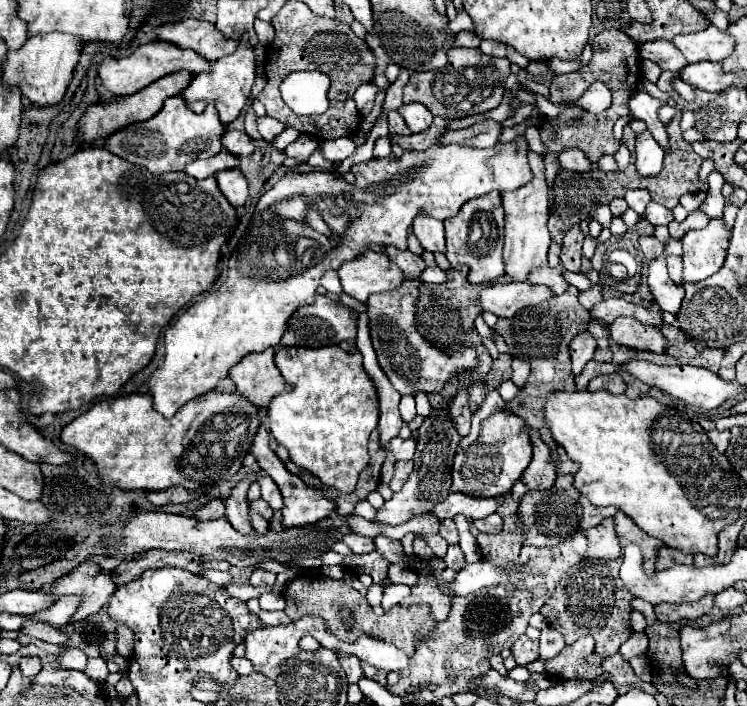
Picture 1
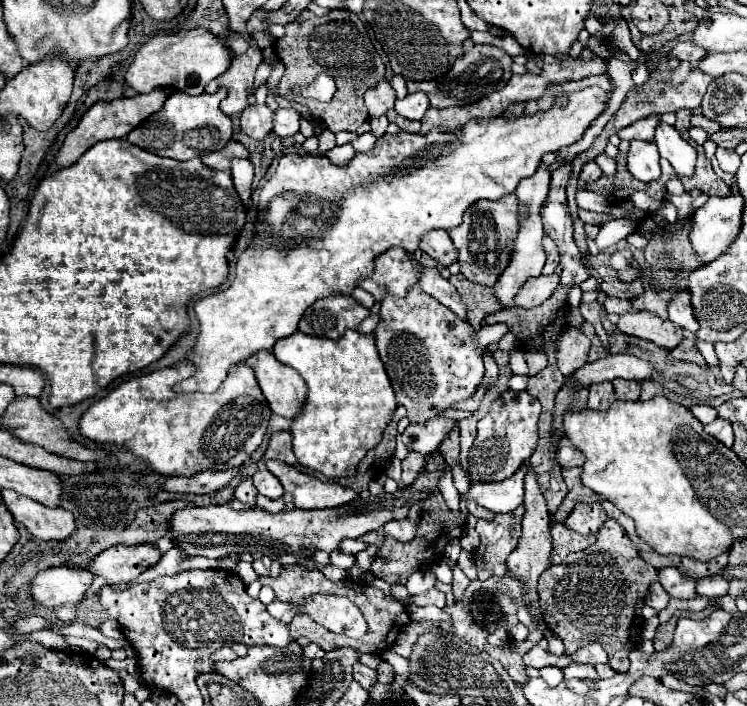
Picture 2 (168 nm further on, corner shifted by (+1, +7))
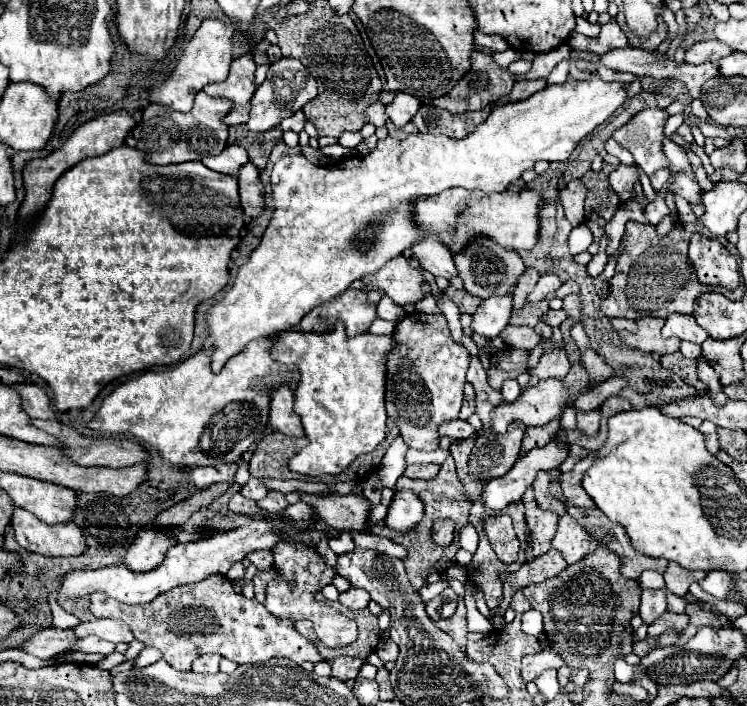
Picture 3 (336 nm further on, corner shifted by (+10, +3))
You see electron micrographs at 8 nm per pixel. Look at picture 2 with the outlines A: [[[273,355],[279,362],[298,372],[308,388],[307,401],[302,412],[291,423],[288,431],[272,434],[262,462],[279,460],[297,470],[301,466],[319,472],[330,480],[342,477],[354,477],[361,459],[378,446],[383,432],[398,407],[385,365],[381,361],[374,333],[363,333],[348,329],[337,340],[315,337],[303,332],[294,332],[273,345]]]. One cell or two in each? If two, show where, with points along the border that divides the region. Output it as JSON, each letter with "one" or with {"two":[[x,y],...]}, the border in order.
{"A":{"two":[[288,430],[291,435],[291,449],[301,465]]}}

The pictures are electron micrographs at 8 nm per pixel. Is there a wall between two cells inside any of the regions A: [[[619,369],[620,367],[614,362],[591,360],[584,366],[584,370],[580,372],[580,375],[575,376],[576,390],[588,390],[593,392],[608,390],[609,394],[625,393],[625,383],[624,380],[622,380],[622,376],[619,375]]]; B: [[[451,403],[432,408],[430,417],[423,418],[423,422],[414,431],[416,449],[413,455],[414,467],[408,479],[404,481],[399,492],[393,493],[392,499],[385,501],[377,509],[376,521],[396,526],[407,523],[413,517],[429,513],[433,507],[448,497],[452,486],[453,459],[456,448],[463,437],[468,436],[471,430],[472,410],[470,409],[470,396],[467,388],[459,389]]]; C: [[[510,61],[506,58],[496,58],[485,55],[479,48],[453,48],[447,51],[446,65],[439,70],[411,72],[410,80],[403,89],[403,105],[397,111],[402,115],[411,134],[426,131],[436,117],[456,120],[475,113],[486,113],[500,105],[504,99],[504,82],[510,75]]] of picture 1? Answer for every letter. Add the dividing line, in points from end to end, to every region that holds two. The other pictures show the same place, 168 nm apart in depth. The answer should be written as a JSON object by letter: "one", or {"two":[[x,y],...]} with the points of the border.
{"A":{"two":[[617,371],[598,374],[585,386],[585,389]]},"B":{"two":[[451,403],[449,406],[450,418],[455,429],[462,437]]},"C":{"two":[[403,104],[412,101],[420,102],[435,117]]}}

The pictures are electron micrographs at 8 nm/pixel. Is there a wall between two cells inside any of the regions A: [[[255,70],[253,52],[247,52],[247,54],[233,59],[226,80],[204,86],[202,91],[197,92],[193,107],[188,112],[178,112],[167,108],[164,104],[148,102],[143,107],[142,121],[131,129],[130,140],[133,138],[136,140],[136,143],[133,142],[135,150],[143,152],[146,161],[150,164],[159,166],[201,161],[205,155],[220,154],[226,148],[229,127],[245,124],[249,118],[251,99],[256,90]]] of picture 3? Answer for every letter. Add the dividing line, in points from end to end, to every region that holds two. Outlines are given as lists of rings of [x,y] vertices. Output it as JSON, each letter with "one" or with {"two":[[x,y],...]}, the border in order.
{"A":{"two":[[202,91],[215,96],[225,97],[232,104],[221,119],[229,126]]}}

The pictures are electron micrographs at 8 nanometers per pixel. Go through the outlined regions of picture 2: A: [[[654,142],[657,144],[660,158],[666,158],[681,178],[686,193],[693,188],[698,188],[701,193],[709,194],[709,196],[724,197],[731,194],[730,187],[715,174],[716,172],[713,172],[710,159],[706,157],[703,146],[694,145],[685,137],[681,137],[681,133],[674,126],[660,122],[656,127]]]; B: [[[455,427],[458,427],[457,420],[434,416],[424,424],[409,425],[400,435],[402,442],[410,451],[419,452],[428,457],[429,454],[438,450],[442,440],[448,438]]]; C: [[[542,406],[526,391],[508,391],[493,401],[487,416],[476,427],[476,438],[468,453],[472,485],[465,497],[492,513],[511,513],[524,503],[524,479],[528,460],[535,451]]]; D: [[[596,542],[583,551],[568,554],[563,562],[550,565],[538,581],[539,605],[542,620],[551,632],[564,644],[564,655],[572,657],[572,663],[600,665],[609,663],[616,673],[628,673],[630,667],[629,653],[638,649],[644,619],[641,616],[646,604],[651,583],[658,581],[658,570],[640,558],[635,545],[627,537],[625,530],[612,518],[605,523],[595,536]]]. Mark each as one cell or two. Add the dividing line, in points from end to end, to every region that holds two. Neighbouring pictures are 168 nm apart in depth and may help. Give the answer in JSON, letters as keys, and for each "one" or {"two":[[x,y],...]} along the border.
{"A":{"two":[[694,145],[697,154],[694,172],[690,176],[680,177]]},"B":"one","C":{"two":[[526,463],[505,479],[494,482],[478,481],[472,483]]},"D":{"two":[[572,656],[578,649],[588,643],[597,642],[607,654],[608,662]]}}

